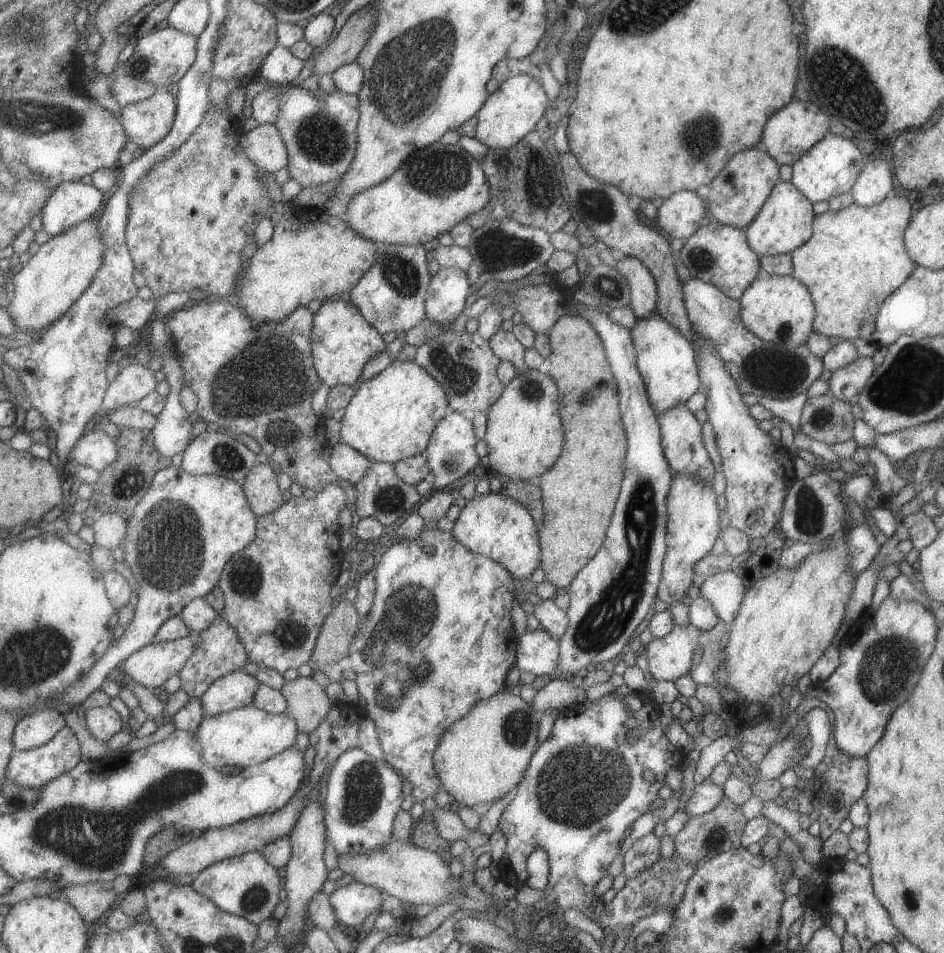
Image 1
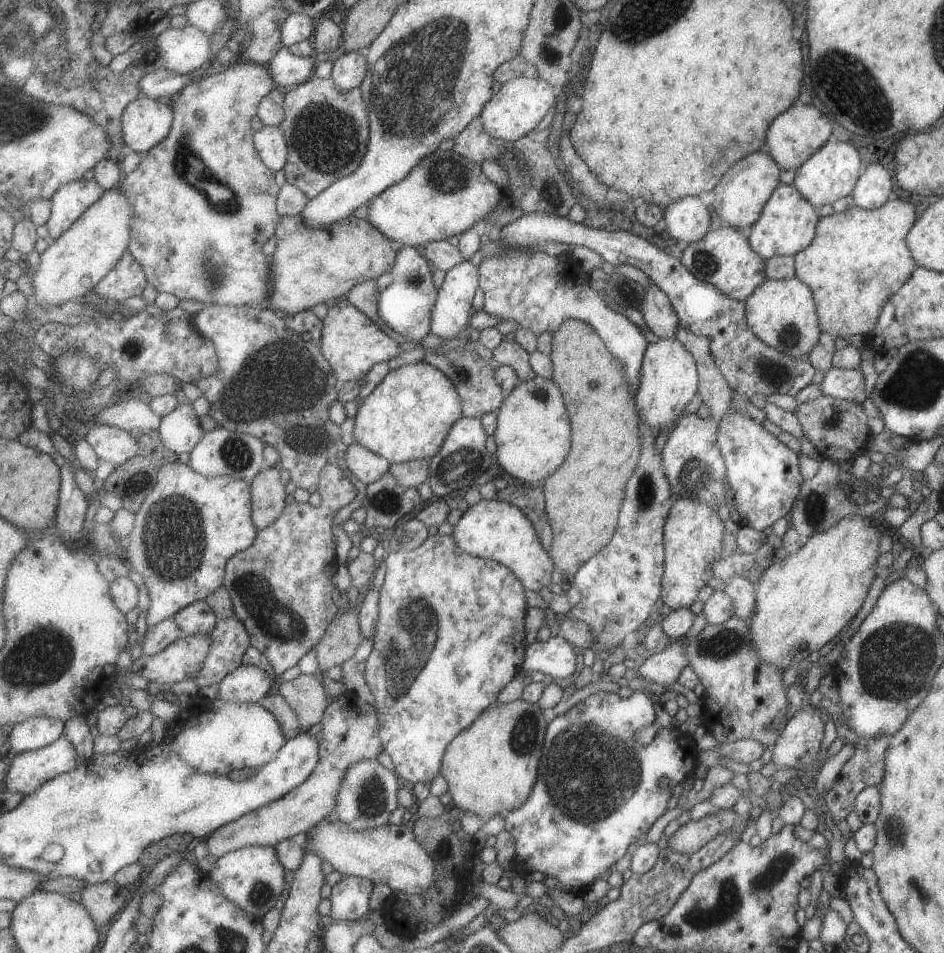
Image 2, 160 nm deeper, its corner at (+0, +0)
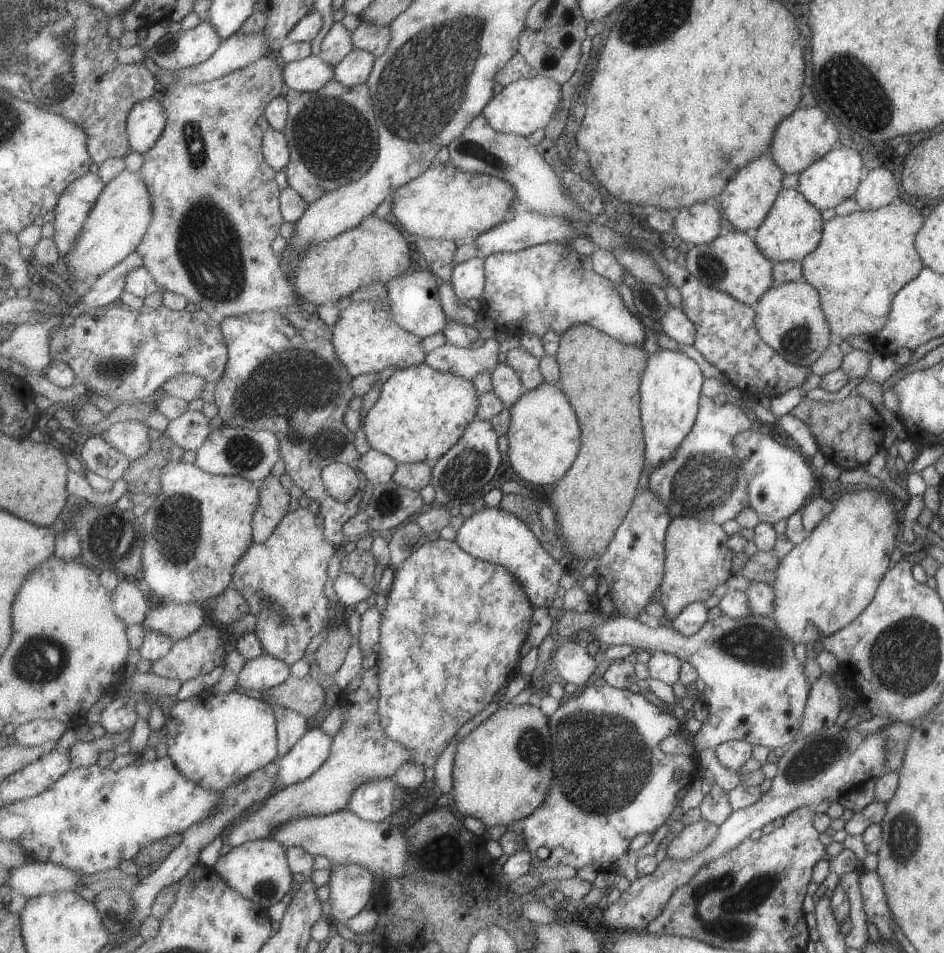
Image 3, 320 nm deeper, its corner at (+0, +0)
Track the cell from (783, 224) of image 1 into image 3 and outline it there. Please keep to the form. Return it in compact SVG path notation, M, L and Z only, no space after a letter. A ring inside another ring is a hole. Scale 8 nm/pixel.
M782 188L770 206L767 216L756 228L755 246L772 262L800 261L806 254L817 248L822 231L821 212L800 192Z

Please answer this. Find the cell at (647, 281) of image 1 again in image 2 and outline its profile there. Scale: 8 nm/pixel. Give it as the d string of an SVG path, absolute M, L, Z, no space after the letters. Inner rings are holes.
M646 286L646 292L639 304L639 312L653 336L666 339L675 337L679 319L667 295L657 286Z

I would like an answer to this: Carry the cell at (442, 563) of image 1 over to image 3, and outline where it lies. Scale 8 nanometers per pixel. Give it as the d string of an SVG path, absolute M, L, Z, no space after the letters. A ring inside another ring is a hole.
M441 537L435 541L427 541L417 552L414 552L408 559L405 559L403 564L395 568L395 570L396 575L392 592L387 596L387 607L383 612L382 637L379 642L381 648L377 660L381 677L380 719L384 725L385 732L388 733L390 738L410 750L412 754L411 763L425 765L427 768L434 766L435 762L439 760L441 752L447 748L447 744L449 744L451 738L461 730L461 726L467 720L475 718L481 710L485 710L495 700L495 696L503 688L507 688L511 680L515 680L519 676L517 674L519 674L519 664L521 664L523 656L523 646L528 641L530 635L535 606L520 583L520 580L508 568L471 556L471 554L465 552L464 548L461 548L461 545L457 541L448 541Z

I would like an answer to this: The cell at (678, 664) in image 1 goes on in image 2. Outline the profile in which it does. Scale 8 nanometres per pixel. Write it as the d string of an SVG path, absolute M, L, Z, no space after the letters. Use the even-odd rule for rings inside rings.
M683 638L672 640L666 649L645 654L644 661L635 669L647 681L669 686L678 680L681 669L687 665Z

